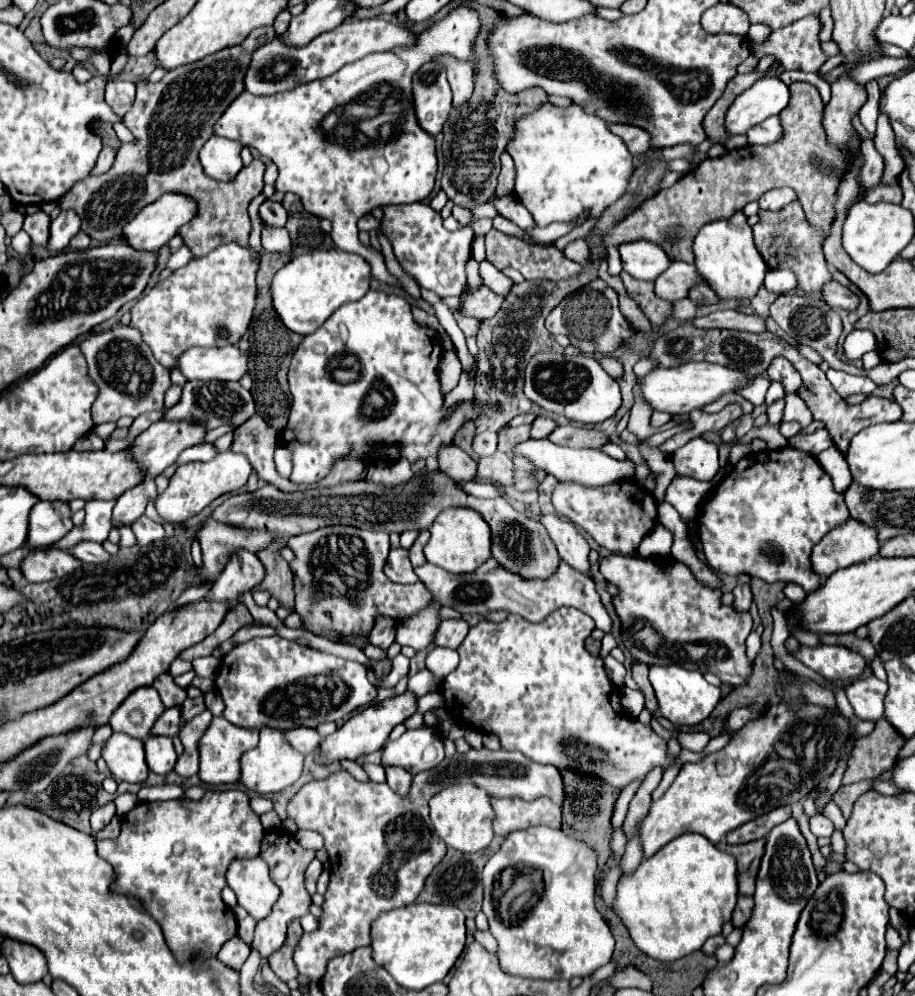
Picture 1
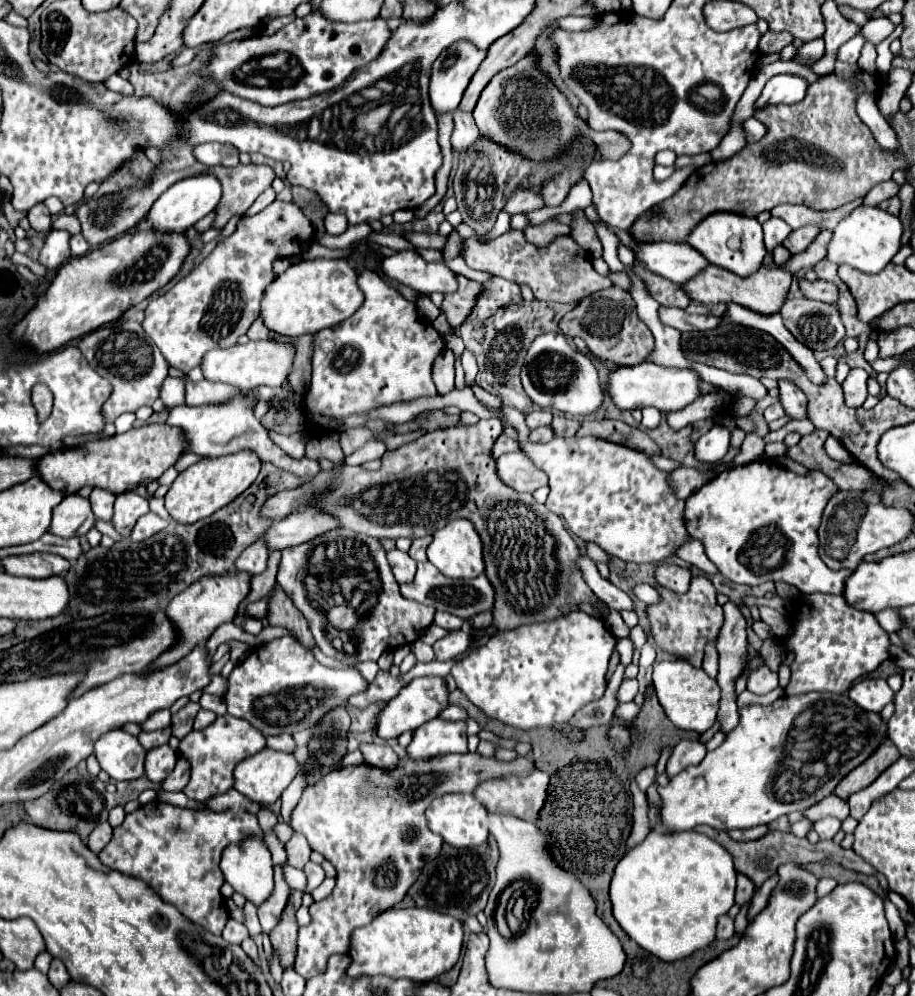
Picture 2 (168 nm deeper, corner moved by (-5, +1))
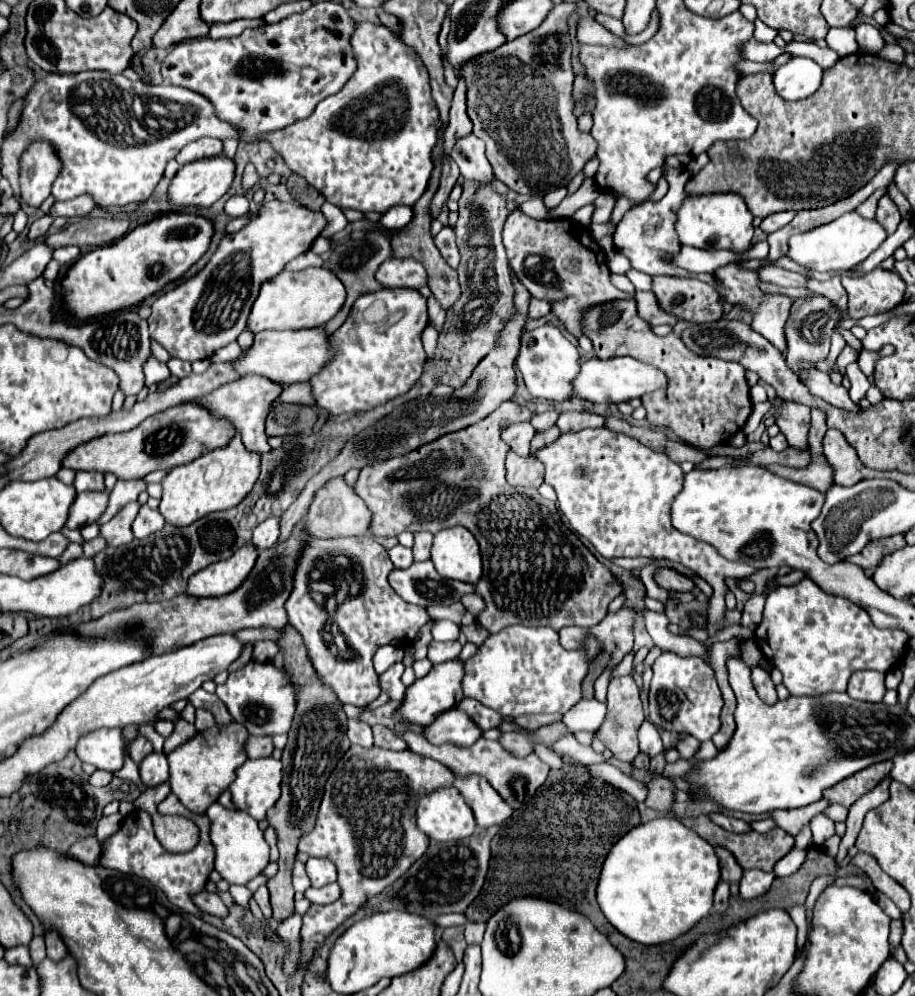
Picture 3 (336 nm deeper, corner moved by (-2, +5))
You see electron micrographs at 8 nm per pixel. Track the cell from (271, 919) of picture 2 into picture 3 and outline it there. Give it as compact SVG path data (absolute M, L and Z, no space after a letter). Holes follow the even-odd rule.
M260 886L260 888L254 892L254 898L256 898L256 902L260 904L264 918L270 918L270 916L272 916L272 908L270 908L270 894L268 894L268 888L266 888L266 886Z

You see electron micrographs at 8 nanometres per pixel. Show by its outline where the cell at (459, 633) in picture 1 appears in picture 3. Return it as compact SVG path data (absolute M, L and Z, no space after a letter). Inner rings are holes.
M432 640L428 644L428 660L436 666L442 662L454 660L460 654L460 650L462 650L460 642L436 642L436 640Z

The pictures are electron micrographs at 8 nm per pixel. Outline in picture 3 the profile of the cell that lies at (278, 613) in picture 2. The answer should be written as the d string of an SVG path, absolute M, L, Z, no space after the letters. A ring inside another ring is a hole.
M292 626L284 628L284 636L278 640L280 654L274 658L274 666L288 672L290 684L296 692L296 712L292 720L292 728L288 732L288 742L282 750L282 796L268 812L268 822L278 834L278 872L268 878L266 886L270 890L270 902L274 910L274 920L282 922L294 910L294 888L292 888L292 864L298 852L298 840L302 834L308 834L314 828L318 806L322 802L324 784L342 758L342 754L350 748L350 740L346 738L346 714L342 710L342 702L334 696L332 690L322 686L316 670L312 668L302 636L294 632Z

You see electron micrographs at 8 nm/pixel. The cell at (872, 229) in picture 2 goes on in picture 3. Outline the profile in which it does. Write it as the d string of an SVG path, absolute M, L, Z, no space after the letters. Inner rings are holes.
M848 212L834 222L816 226L808 232L800 232L788 242L788 258L796 264L814 272L834 272L842 274L852 270L856 264L864 262L882 242L886 240L886 230L876 220L866 220L856 212Z

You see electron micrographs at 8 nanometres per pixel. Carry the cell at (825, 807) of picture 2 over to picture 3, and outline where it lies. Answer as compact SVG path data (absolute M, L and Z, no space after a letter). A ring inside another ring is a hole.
M822 798L810 806L804 808L794 808L794 810L774 810L772 812L772 820L776 822L776 826L780 826L782 830L786 830L788 834L796 836L816 814L820 814L824 808L828 806L828 802Z

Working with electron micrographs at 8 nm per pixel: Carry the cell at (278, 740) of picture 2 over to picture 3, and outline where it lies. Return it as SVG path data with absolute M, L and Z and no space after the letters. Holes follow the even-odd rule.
M250 736L250 742L246 742L246 754L248 758L262 758L272 754L272 740L268 736Z

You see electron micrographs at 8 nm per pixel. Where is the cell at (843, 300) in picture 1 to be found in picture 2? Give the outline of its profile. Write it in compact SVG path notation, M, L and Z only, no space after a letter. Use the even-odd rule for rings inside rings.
M801 280L801 290L807 298L813 298L813 300L821 300L829 304L837 304L839 300L839 288L827 280L815 280L815 282Z

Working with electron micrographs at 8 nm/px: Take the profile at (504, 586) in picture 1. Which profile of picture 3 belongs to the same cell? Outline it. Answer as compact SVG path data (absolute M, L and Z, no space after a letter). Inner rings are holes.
M432 560L414 562L410 568L394 568L388 576L390 586L402 596L402 600L418 606L452 604L464 594L474 592L472 584L444 578L436 572Z

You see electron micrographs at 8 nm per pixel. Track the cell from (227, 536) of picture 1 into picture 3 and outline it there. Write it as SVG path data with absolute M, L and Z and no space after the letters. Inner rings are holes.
M334 478L318 490L310 512L306 516L306 532L314 538L336 538L336 536L364 536L370 530L370 510L362 498L344 484L344 478Z

